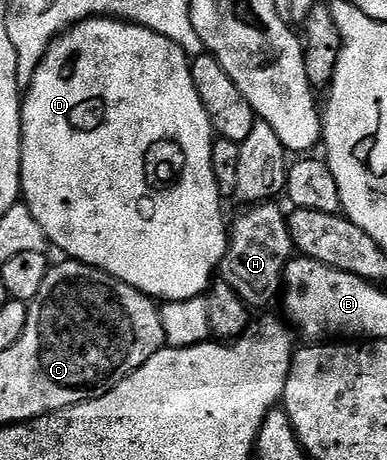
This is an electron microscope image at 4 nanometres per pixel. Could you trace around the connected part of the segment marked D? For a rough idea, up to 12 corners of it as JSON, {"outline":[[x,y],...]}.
{"outline":[[76,22],[21,104],[50,243],[162,303],[229,251],[175,40]]}

